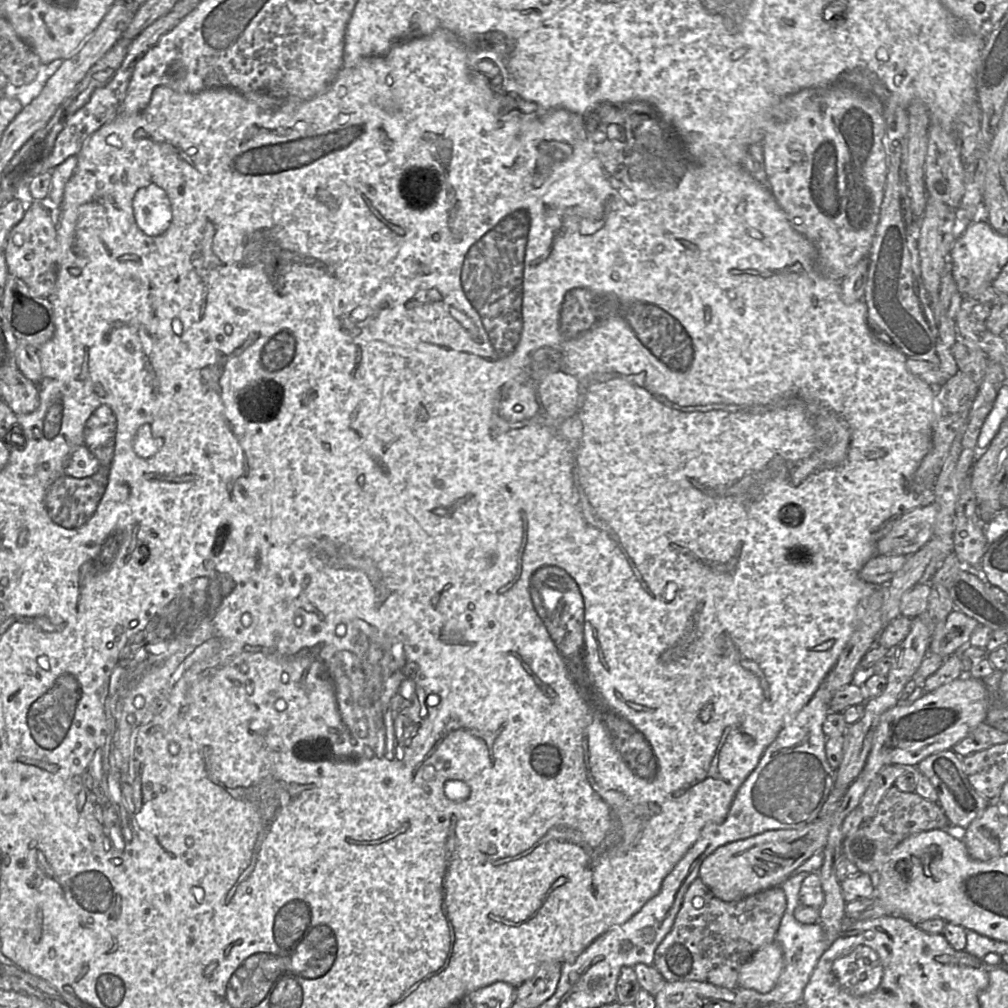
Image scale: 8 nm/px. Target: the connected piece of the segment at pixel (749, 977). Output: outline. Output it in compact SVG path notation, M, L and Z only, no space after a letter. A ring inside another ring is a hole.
M775 941L767 944L741 967L737 988L767 993L776 985L783 967L781 947Z

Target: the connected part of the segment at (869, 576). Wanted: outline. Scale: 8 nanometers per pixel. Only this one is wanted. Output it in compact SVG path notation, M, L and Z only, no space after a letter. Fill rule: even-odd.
M877 555L863 566L859 577L871 586L886 586L905 562L904 555Z

